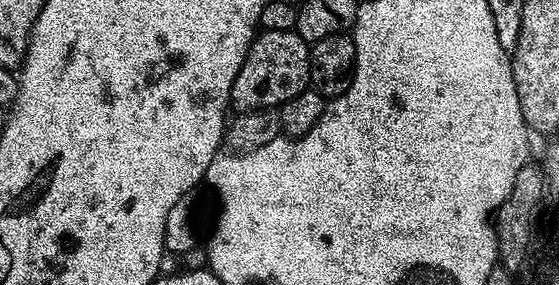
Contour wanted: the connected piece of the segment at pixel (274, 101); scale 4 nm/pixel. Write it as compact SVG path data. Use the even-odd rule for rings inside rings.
M294 30L261 31L248 47L242 70L238 70L238 78L234 78L231 107L237 113L243 114L258 111L260 108L279 109L281 105L290 102L299 92L309 87L309 51L309 41L304 40Z

